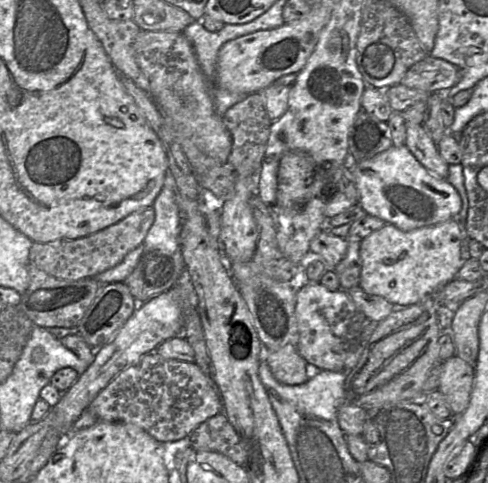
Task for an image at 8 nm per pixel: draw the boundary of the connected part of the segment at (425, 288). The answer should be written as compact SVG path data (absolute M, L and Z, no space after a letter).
M453 218L411 231L386 224L361 241L359 286L368 294L384 297L396 308L418 304L457 277L464 264L461 242L462 224Z

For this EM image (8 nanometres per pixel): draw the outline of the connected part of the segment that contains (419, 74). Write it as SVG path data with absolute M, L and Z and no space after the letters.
M427 55L415 63L401 80L401 85L427 93L442 93L461 79L460 69L443 59Z

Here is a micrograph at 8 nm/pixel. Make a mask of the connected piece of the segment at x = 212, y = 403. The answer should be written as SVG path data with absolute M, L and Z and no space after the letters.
M156 350L119 373L90 403L88 409L100 421L136 425L159 442L173 442L189 436L207 419L221 413L222 400L216 386L194 362L165 359Z

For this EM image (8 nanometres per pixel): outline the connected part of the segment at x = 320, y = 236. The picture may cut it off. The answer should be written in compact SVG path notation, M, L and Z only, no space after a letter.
M328 229L321 230L310 242L310 254L321 259L329 268L335 268L348 250L346 238L333 235Z

